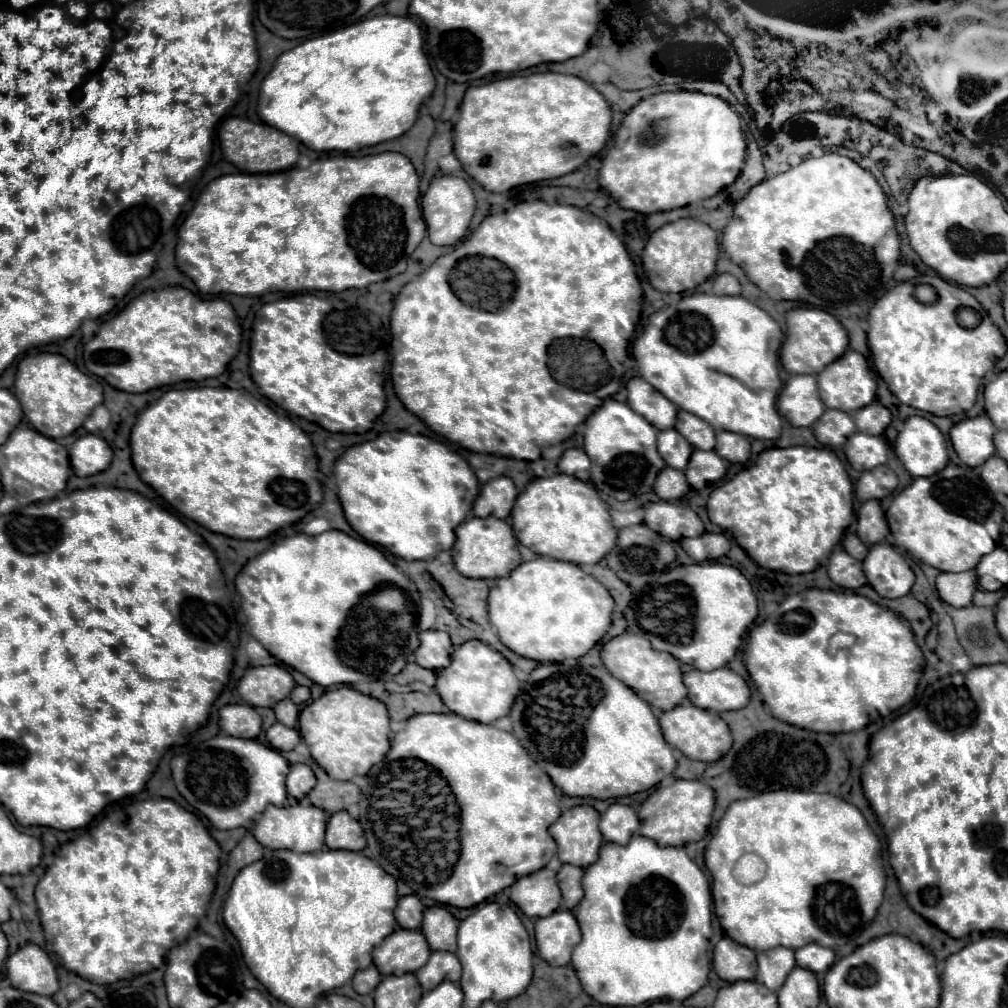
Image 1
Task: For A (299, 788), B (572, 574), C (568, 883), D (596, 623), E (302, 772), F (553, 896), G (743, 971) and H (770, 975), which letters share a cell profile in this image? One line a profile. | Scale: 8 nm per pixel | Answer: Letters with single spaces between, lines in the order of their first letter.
A E
B D
C
F
G
H

